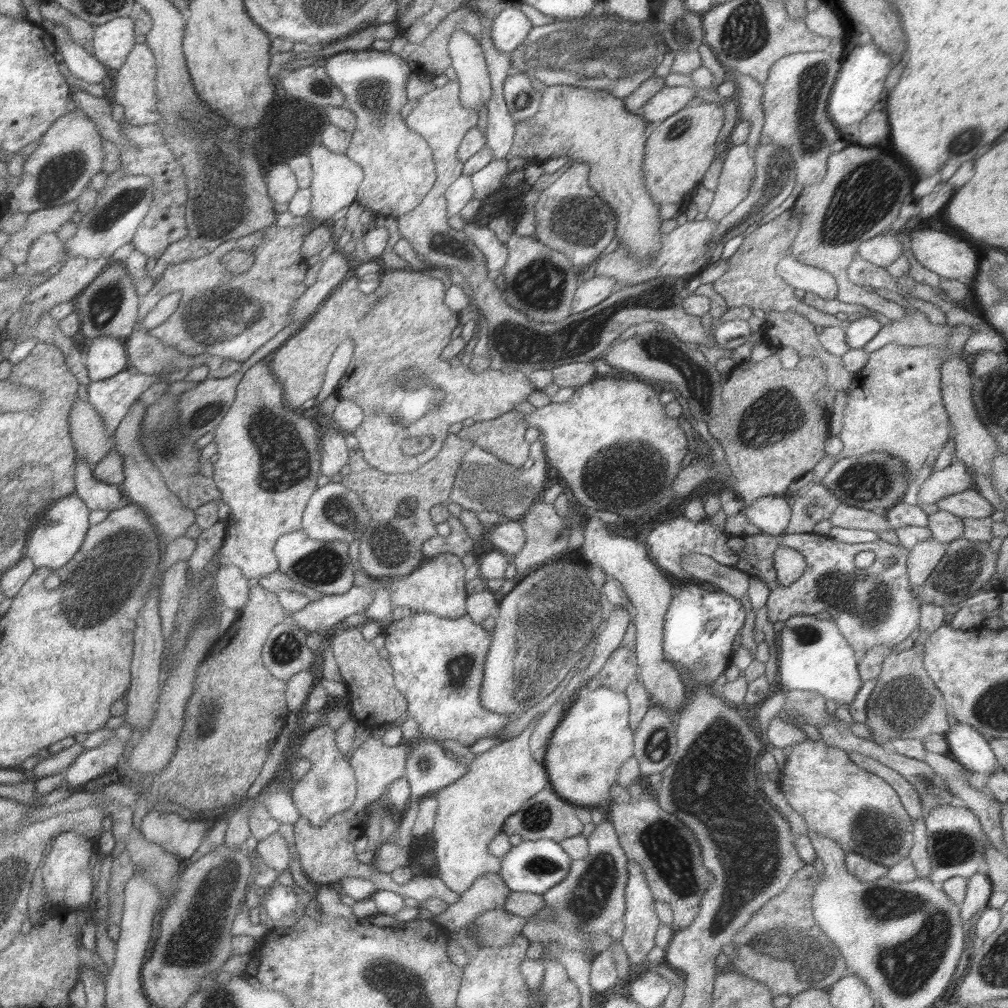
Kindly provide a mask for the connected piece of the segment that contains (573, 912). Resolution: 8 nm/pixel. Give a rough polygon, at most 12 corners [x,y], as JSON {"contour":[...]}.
{"contour":[[611,822],[543,894],[555,922],[529,918],[529,942],[591,950],[625,914],[627,858]]}

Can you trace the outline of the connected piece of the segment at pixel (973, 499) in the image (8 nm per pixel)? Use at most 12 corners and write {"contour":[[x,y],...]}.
{"contour":[[971,488],[939,498],[937,508],[963,518],[981,520],[995,512]]}

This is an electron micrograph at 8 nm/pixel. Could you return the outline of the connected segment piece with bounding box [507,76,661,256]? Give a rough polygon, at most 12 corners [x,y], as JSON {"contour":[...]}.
{"contour":[[547,86],[507,158],[589,164],[633,256],[661,248],[647,122],[605,90]]}

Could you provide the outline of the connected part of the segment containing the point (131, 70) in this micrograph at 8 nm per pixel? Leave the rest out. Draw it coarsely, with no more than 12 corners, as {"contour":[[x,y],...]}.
{"contour":[[135,44],[115,74],[123,120],[157,124],[155,56]]}

